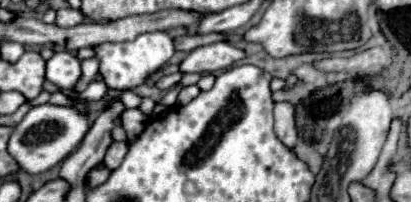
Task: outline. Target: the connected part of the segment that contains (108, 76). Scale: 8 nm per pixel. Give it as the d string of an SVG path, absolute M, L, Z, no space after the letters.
M165 32L139 34L135 40L127 40L127 42L103 42L93 50L95 50L95 58L99 60L99 72L105 84L113 90L133 90L141 86L147 80L147 76L159 70L163 64L167 64L175 52L173 38L169 38Z

